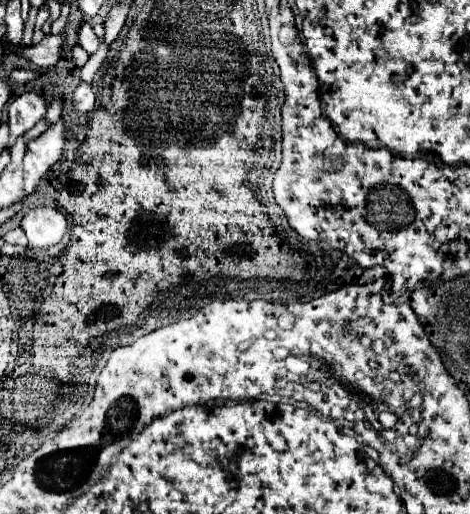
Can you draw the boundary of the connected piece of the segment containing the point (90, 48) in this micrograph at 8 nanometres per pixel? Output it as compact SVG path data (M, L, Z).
M84 23L84 25L80 27L80 31L78 31L78 43L80 43L80 47L84 47L90 55L98 49L100 39L98 39L96 33L92 31L92 23Z

